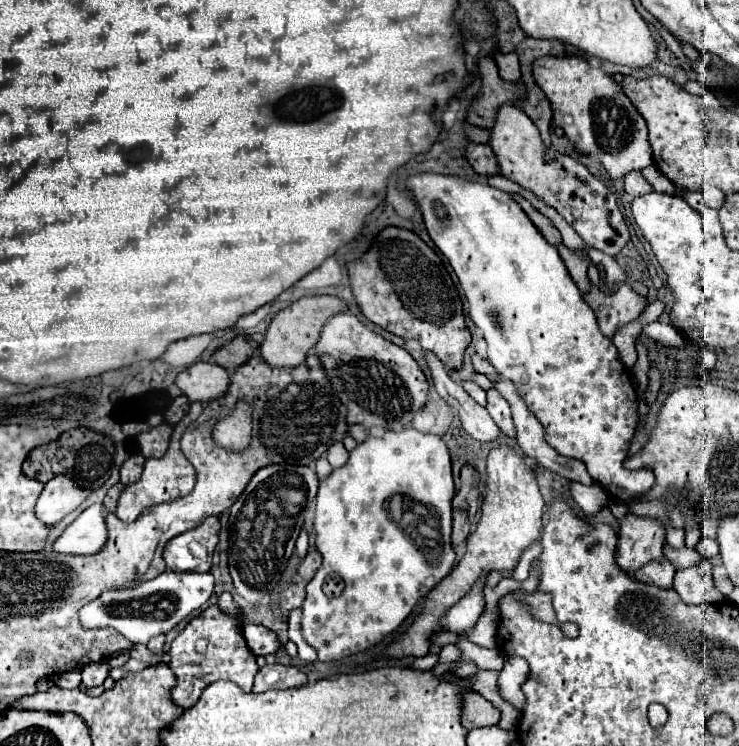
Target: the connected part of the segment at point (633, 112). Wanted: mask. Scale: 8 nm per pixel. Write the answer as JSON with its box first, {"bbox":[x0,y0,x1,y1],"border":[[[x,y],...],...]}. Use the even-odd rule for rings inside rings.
{"bbox":[533,56,653,180],"border":[[[543,56],[533,62],[533,78],[551,100],[553,120],[565,130],[569,142],[583,154],[597,154],[613,180],[653,164],[643,116],[625,96],[621,84],[601,68],[593,68],[581,56]]]}

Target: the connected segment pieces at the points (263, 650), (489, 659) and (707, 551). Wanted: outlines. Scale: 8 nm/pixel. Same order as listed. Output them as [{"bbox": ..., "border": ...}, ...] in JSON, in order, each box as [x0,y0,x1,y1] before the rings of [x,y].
[{"bbox":[245,622,283,656],"border":[[[247,622],[245,628],[245,638],[247,638],[247,644],[251,648],[253,654],[257,656],[267,656],[267,654],[275,654],[277,650],[283,648],[283,644],[279,642],[279,638],[265,626],[261,624],[253,624],[253,622]]]},{"bbox":[457,638,503,672],"border":[[[461,638],[457,646],[463,652],[461,660],[473,660],[479,670],[495,670],[495,672],[503,670],[503,654],[499,648],[483,648],[465,638]]]},{"bbox":[695,538,719,558],"border":[[[701,538],[699,544],[695,546],[695,550],[697,550],[703,558],[713,558],[713,556],[719,554],[719,546],[717,546],[717,542],[711,540],[711,538]]]}]

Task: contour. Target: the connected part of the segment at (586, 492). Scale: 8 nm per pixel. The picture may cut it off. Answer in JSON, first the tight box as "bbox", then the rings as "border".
{"bbox":[569,482,609,518],"border":[[[571,482],[569,492],[571,492],[571,498],[583,508],[583,512],[585,512],[587,518],[595,516],[609,502],[607,492],[599,484],[585,486],[581,482]]]}

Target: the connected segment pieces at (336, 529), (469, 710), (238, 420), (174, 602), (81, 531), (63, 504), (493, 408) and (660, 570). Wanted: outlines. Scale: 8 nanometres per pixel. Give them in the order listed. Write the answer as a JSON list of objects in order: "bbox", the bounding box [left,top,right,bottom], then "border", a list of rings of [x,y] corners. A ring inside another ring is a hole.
[{"bbox":[301,428,457,662],"border":[[[413,428],[387,432],[383,438],[369,436],[349,454],[349,462],[343,468],[333,470],[329,478],[321,480],[315,510],[315,544],[323,556],[323,564],[307,584],[307,598],[301,606],[303,638],[317,650],[321,662],[347,658],[381,642],[455,568],[457,554],[451,544],[453,496],[455,484],[445,442],[435,434],[423,434]],[[331,572],[345,580],[345,590],[337,598],[327,598],[321,590],[323,580]]]},{"bbox":[461,692,501,730],"border":[[[471,692],[465,694],[461,722],[467,730],[481,728],[481,726],[493,726],[499,720],[501,720],[501,712],[491,702],[487,702],[479,694],[471,694]]]},{"bbox":[213,400,251,450],"border":[[[239,400],[233,414],[215,426],[213,438],[223,448],[243,450],[251,440],[251,406]]]},{"bbox":[79,570,213,644],"border":[[[165,570],[157,578],[143,582],[135,588],[119,588],[107,590],[99,596],[99,600],[89,602],[89,606],[81,608],[79,618],[85,628],[105,628],[113,626],[133,644],[147,644],[157,634],[167,634],[181,620],[185,620],[191,612],[199,610],[213,594],[213,576],[201,572],[173,572]]]},{"bbox":[55,504,107,556],"border":[[[93,504],[79,514],[79,518],[67,526],[63,536],[55,542],[55,552],[73,554],[73,556],[89,556],[103,550],[107,542],[107,526],[105,526],[105,506]]]},{"bbox":[35,474,89,524],"border":[[[59,474],[45,484],[45,488],[37,500],[35,514],[41,522],[57,524],[67,514],[77,510],[79,504],[87,498],[87,494],[89,494],[89,490],[85,490],[71,478]]]},{"bbox":[487,388,515,438],"border":[[[493,388],[487,392],[487,412],[491,414],[491,418],[497,422],[497,426],[509,436],[515,438],[515,426],[513,426],[513,418],[511,418],[511,408],[507,404],[507,400]]]},{"bbox":[633,562,673,588],"border":[[[651,562],[645,564],[643,570],[637,570],[637,574],[633,574],[637,580],[645,582],[645,584],[655,584],[661,588],[671,588],[673,584],[673,564],[665,562]]]}]

